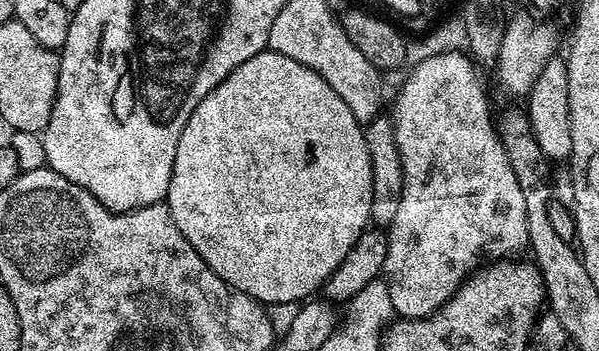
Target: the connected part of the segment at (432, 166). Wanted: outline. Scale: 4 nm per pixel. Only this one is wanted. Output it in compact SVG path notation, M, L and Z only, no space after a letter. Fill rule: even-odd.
M465 52L432 55L432 59L424 59L424 63L415 65L409 70L410 74L407 75L406 82L403 83L402 90L399 91L398 98L394 101L392 120L396 147L402 164L402 194L400 195L400 208L396 210L396 219L388 227L386 258L382 273L388 291L390 291L393 312L405 320L430 316L454 294L471 273L479 268L480 263L487 259L509 258L511 255L517 254L514 253L517 249L525 250L530 243L526 212L524 211L524 191L520 191L516 171L512 171L512 163L508 163L504 143L498 138L495 118L493 116L490 118L490 105L486 102L486 93L482 90L481 83L478 82L477 71L479 72L475 62Z

